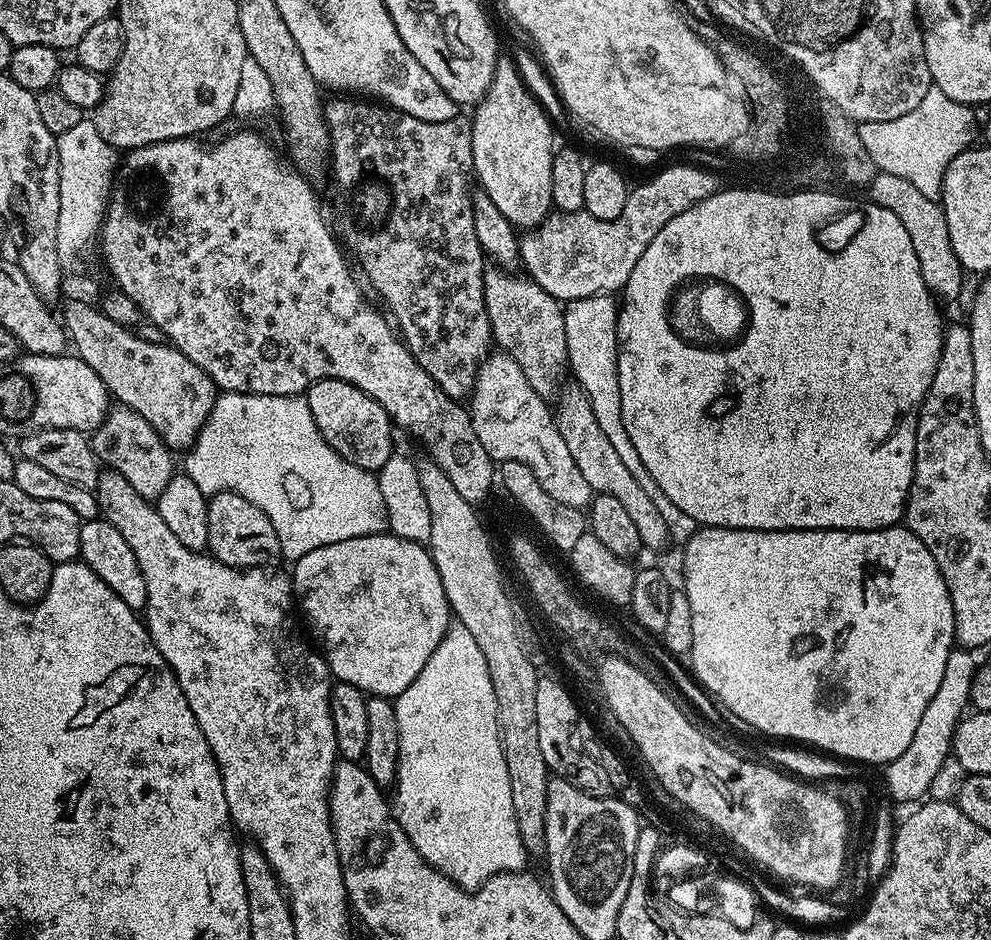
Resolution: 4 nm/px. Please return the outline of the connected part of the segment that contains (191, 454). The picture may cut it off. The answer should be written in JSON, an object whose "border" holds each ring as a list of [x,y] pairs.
{"border":[[[221,391],[219,395],[217,395],[214,406],[210,410],[210,414],[198,434],[198,438],[194,441],[191,448],[187,449],[185,456],[188,457],[184,460],[183,471],[192,479],[194,486],[198,486],[198,490],[202,490],[204,496],[211,498],[211,496],[219,492],[242,494],[242,498],[254,502],[254,506],[258,506],[258,510],[262,510],[262,514],[266,514],[266,518],[270,518],[270,522],[278,534],[280,551],[285,561],[288,559],[288,562],[294,562],[298,558],[302,558],[302,554],[310,554],[310,550],[318,550],[318,546],[330,546],[334,542],[346,542],[346,538],[379,536],[388,532],[386,502],[382,502],[382,490],[378,490],[376,473],[368,472],[362,466],[354,466],[354,462],[345,462],[344,459],[328,445],[326,438],[322,438],[322,434],[314,422],[314,414],[310,414],[310,406],[303,395],[271,396],[270,394]]]}

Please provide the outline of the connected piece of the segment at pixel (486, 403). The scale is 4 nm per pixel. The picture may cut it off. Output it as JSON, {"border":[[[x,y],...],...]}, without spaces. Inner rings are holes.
{"border":[[[499,350],[485,356],[476,371],[470,411],[478,442],[486,446],[486,454],[490,454],[492,461],[525,463],[537,476],[538,482],[542,482],[542,490],[546,490],[550,498],[558,498],[558,502],[581,510],[591,505],[594,493],[590,482],[582,478],[578,462],[574,462],[574,454],[570,454],[554,422],[549,401],[530,386],[526,374],[522,374],[522,366],[518,366],[514,358]]]}

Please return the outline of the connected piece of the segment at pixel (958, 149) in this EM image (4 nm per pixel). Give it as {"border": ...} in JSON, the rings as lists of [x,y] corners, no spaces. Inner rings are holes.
{"border":[[[933,86],[909,114],[886,122],[859,123],[858,132],[879,171],[901,176],[927,198],[938,200],[950,162],[975,143],[974,112],[971,105],[956,102]]]}

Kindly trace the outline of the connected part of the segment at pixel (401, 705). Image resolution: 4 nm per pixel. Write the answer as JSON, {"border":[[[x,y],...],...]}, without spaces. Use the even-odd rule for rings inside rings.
{"border":[[[459,622],[453,623],[448,632],[438,642],[438,650],[430,654],[430,662],[422,668],[422,674],[402,690],[402,694],[395,697],[396,713],[398,714],[398,738],[400,739],[400,757],[396,771],[394,793],[394,815],[402,830],[410,838],[410,842],[422,854],[422,858],[430,866],[434,866],[444,876],[449,876],[460,888],[475,890],[480,888],[490,878],[503,872],[518,872],[529,863],[528,852],[522,846],[522,834],[518,834],[518,822],[514,818],[514,797],[510,794],[510,774],[506,770],[506,758],[500,741],[500,727],[498,726],[498,706],[494,698],[494,686],[490,678],[490,670],[486,666],[486,658],[482,658],[482,650],[478,650],[478,642],[470,635],[470,630]]]}

